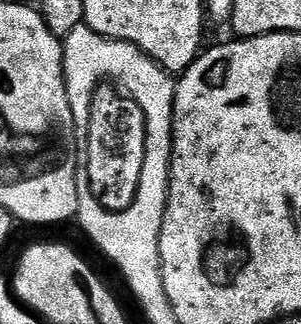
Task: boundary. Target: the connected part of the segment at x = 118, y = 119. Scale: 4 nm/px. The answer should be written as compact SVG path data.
M101 84L91 99L87 168L94 199L107 210L125 211L135 199L146 138L140 106L114 85Z

